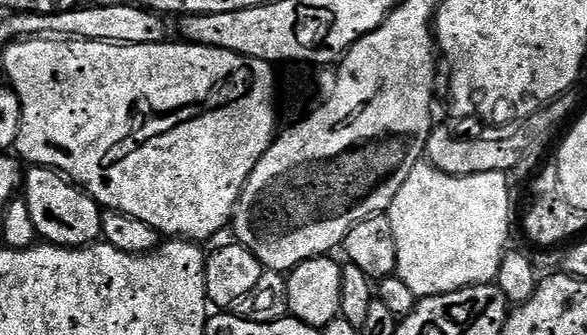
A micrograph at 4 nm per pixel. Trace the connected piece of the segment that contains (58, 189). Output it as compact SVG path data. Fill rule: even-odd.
M34 166L29 171L24 176L24 199L39 237L60 248L84 248L95 243L102 234L103 209L98 201L53 168Z

